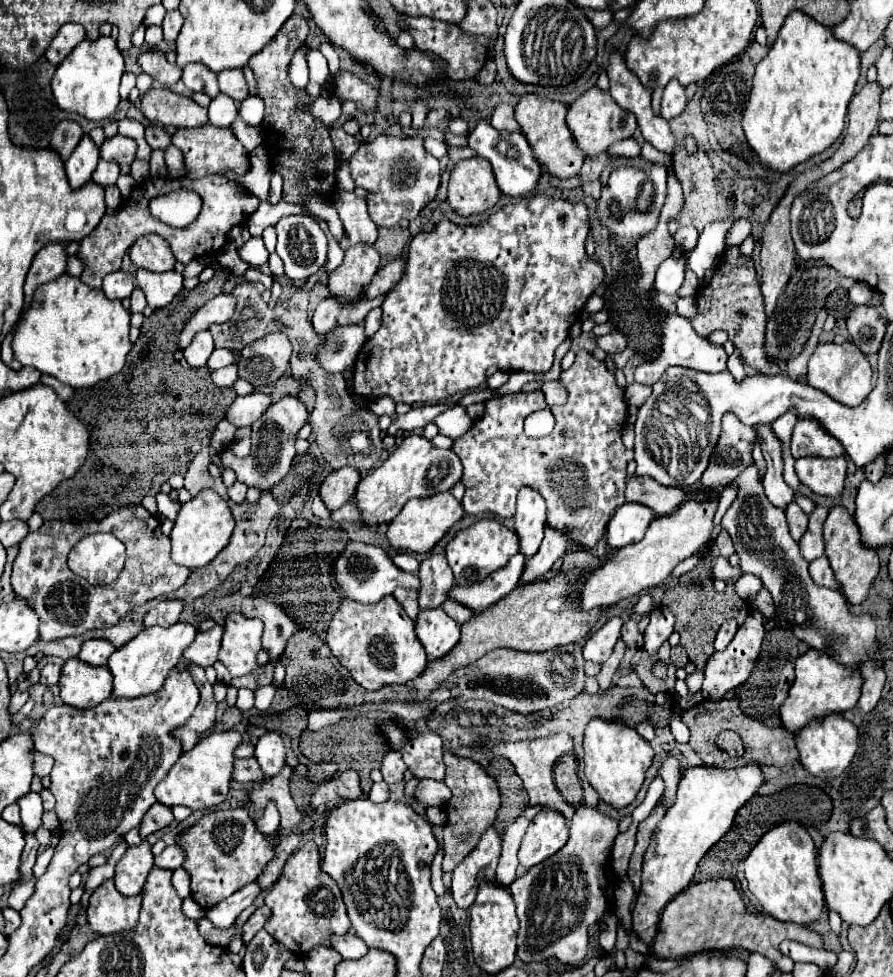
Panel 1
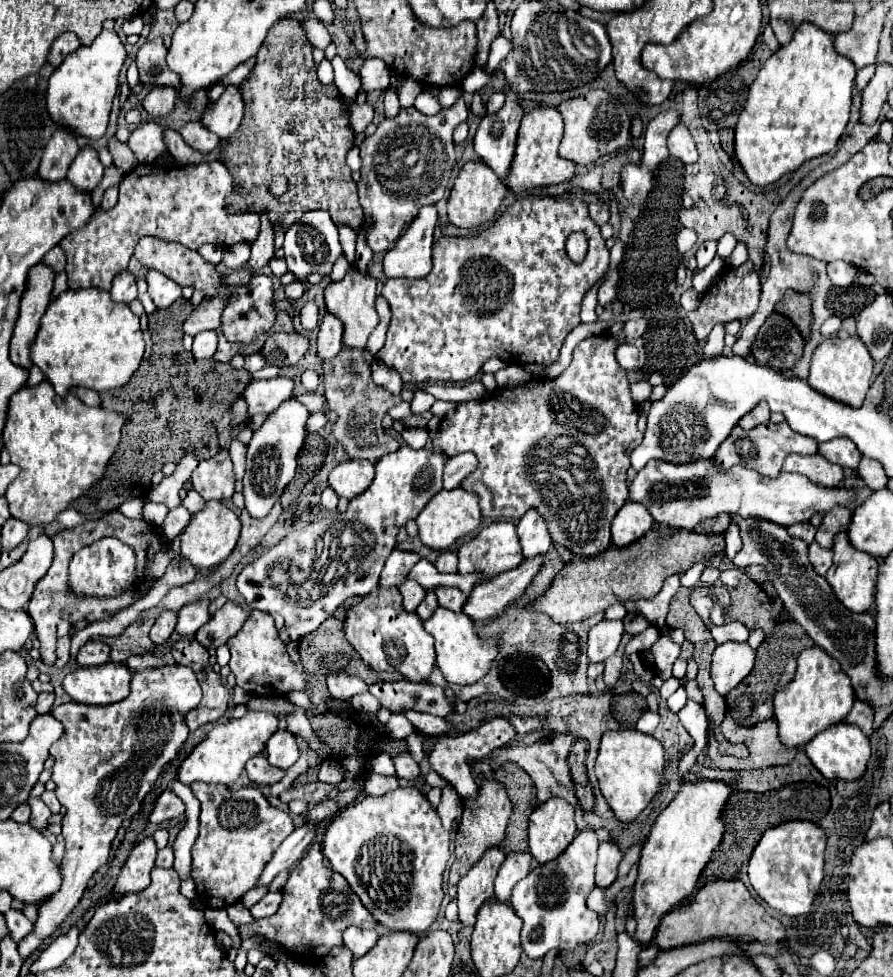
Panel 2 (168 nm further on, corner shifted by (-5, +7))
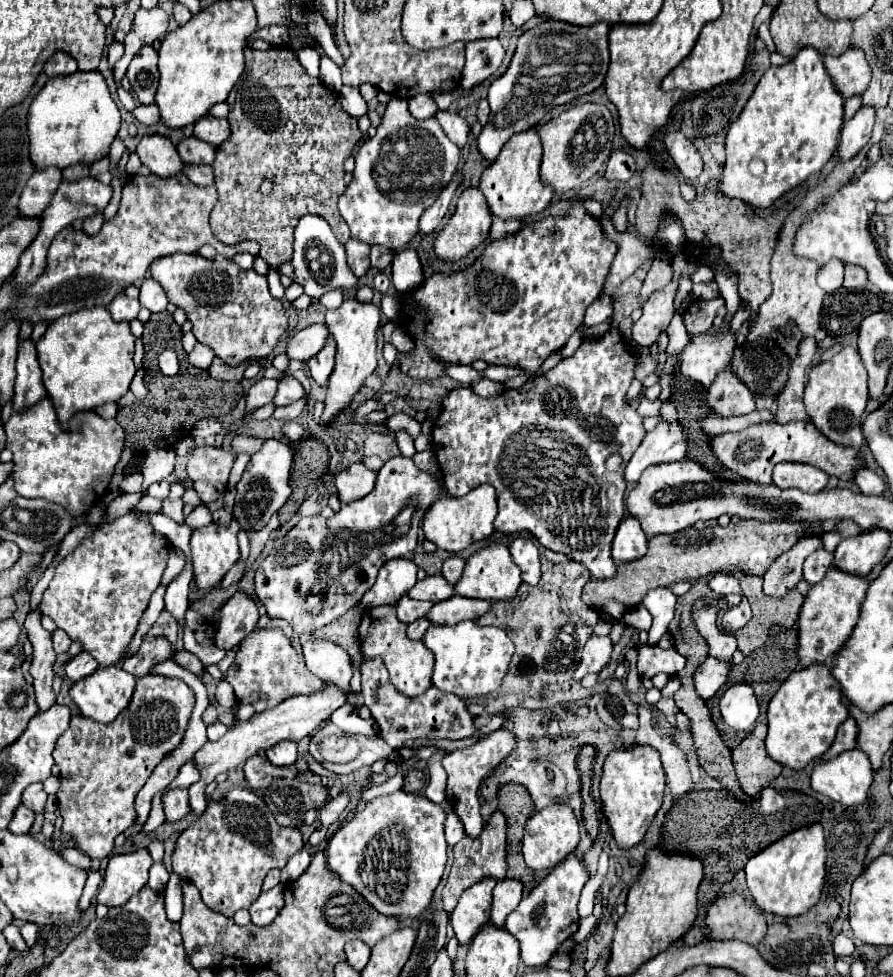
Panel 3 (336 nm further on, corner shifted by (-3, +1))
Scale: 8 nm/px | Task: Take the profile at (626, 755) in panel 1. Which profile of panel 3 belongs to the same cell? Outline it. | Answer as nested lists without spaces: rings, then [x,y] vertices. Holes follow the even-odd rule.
[[[652,746],[618,748],[606,756],[600,778],[600,798],[604,806],[604,816],[620,848],[636,846],[644,838],[652,818],[662,806],[664,784],[666,776],[660,754],[656,754],[656,748]]]

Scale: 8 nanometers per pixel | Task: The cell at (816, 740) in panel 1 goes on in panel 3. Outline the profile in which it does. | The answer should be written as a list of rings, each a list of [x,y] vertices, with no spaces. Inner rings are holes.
[[[860,748],[846,750],[844,754],[838,754],[830,760],[820,760],[812,770],[812,788],[846,806],[864,802],[870,784],[872,784],[872,766],[868,756]]]

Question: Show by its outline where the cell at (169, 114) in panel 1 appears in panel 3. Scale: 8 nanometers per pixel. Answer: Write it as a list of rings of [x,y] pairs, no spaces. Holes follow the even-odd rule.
[[[138,104],[136,110],[134,110],[134,116],[136,116],[138,122],[150,126],[150,124],[156,124],[160,120],[160,110],[158,110],[156,104],[148,104],[148,106]]]

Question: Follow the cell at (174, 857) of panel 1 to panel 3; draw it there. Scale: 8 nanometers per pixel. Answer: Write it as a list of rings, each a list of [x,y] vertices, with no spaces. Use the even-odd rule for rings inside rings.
[[[154,862],[152,868],[150,868],[150,880],[148,880],[148,886],[152,886],[152,890],[156,890],[156,892],[162,894],[164,886],[166,886],[166,882],[168,882],[168,876],[170,876],[170,874],[168,874],[166,866],[164,866],[162,862]]]

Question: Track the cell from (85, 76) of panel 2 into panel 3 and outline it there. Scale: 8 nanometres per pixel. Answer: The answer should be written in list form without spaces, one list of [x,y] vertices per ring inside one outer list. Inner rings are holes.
[[[76,70],[68,76],[50,78],[28,112],[28,136],[32,140],[32,162],[36,162],[36,168],[66,168],[76,162],[92,164],[108,154],[118,130],[120,110],[98,70]]]

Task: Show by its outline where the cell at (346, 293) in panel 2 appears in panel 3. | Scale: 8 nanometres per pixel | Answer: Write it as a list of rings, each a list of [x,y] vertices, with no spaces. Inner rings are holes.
[[[346,298],[340,308],[326,312],[326,326],[332,334],[332,338],[338,344],[336,350],[336,366],[330,374],[328,382],[328,394],[322,414],[322,424],[332,422],[332,418],[346,408],[346,404],[352,400],[352,396],[360,390],[364,380],[374,372],[376,368],[376,328],[380,324],[380,308],[372,302],[358,302]]]

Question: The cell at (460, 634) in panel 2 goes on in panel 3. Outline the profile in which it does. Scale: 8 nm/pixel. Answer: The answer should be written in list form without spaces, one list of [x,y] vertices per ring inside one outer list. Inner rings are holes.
[[[460,622],[452,626],[430,624],[422,640],[436,658],[432,684],[458,698],[476,698],[496,690],[508,670],[510,656],[514,654],[514,642],[502,628],[478,626],[476,622]]]

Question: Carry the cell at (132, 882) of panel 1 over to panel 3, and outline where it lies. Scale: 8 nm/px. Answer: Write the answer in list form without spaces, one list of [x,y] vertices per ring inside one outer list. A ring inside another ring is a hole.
[[[146,848],[130,854],[116,854],[106,868],[104,886],[98,892],[98,902],[106,906],[124,906],[148,882],[152,856]]]

